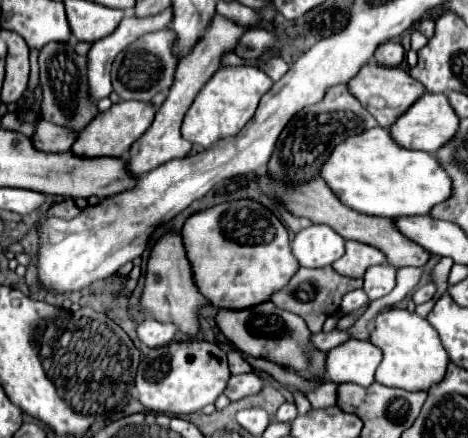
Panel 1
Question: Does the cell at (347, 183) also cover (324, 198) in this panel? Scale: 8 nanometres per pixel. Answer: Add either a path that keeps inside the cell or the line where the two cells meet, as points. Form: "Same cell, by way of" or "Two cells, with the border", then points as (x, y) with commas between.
Two cells, with the border (320, 177), (327, 182), (328, 187), (343, 201), (345, 206), (363, 214), (394, 219)

